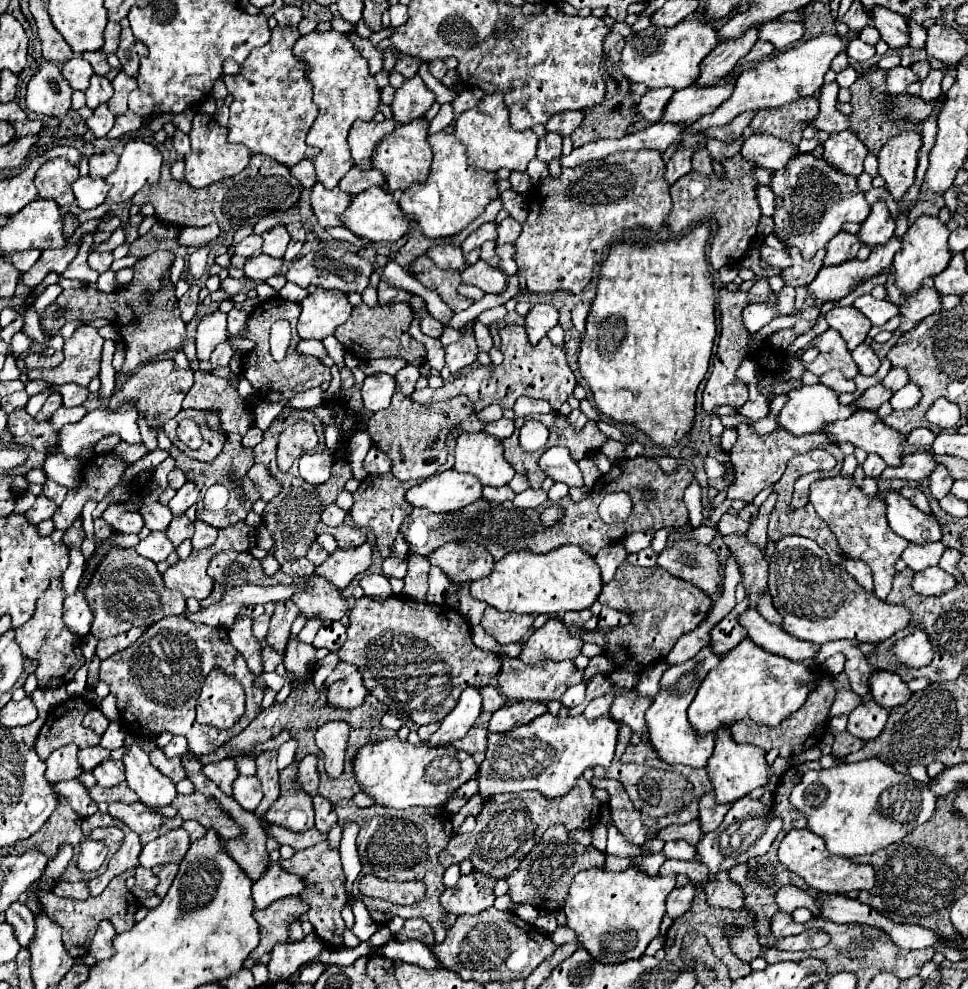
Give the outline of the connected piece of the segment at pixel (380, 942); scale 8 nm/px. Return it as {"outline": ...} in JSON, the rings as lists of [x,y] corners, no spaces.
{"outline":[[[387,926],[378,929],[370,938],[370,943],[374,947],[381,947],[389,940],[393,938],[393,935]]]}

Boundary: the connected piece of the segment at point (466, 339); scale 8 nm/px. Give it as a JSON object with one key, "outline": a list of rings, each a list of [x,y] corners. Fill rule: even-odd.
{"outline":[[[467,321],[459,331],[461,331],[461,339],[457,343],[451,343],[445,349],[445,361],[447,367],[451,369],[451,373],[455,375],[459,369],[471,365],[477,359],[477,343],[475,343],[475,335],[473,335],[473,323],[475,321]]]}

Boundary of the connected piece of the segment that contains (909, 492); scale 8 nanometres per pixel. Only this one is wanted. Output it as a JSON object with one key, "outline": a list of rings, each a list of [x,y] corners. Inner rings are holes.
{"outline":[[[903,487],[903,489],[899,489],[899,493],[901,493],[905,499],[909,499],[909,501],[911,501],[917,509],[921,509],[923,513],[931,513],[929,503],[927,503],[927,497],[923,495],[921,489],[909,489],[909,487]]]}

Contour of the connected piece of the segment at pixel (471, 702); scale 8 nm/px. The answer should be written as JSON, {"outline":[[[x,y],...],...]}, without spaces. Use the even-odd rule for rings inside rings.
{"outline":[[[469,687],[461,693],[461,699],[459,699],[457,707],[441,721],[439,731],[427,741],[427,745],[431,745],[431,747],[449,745],[455,739],[465,737],[465,733],[473,727],[479,713],[481,713],[479,687]]]}

